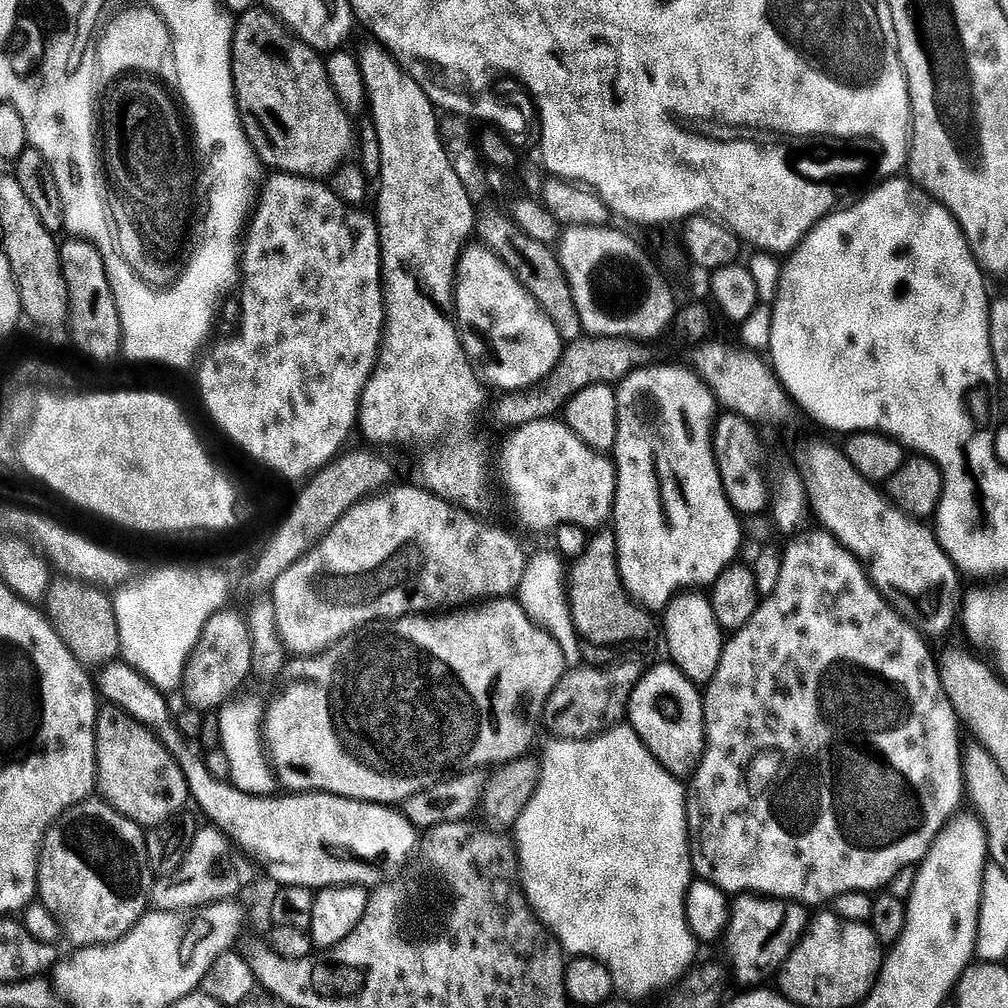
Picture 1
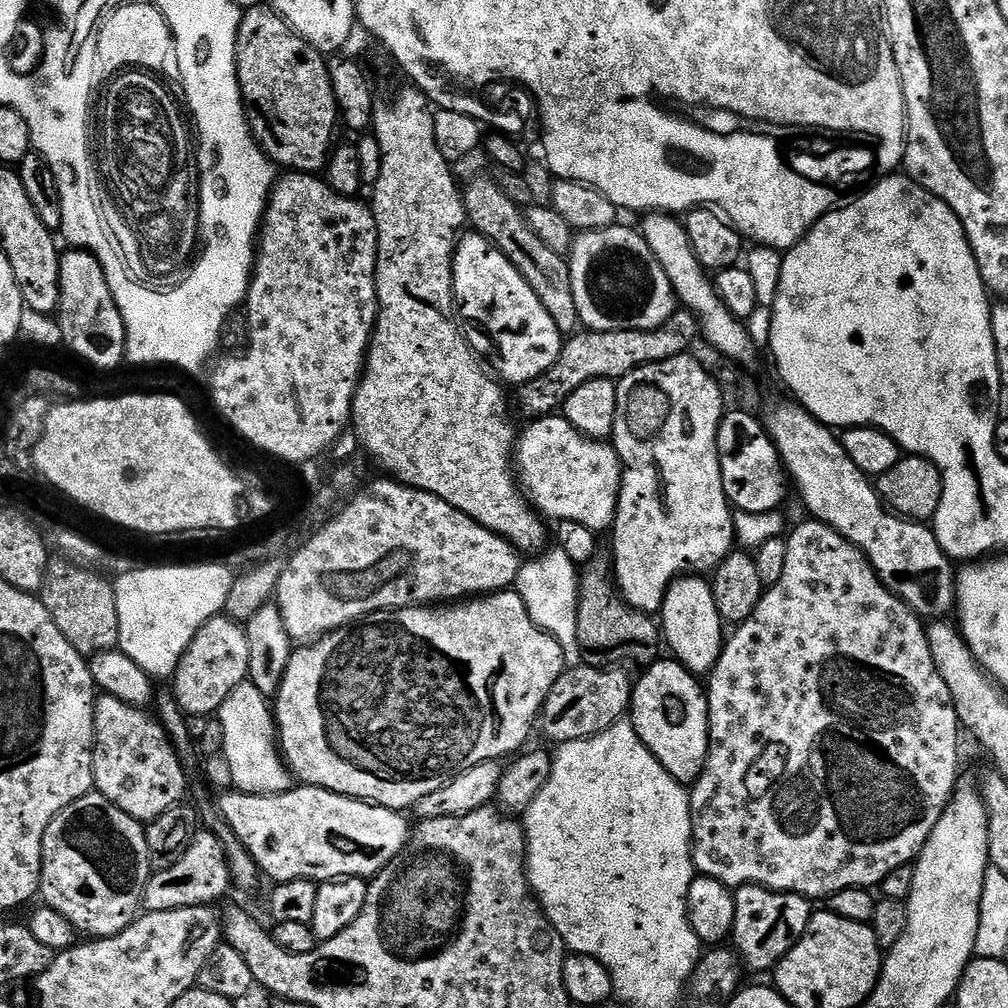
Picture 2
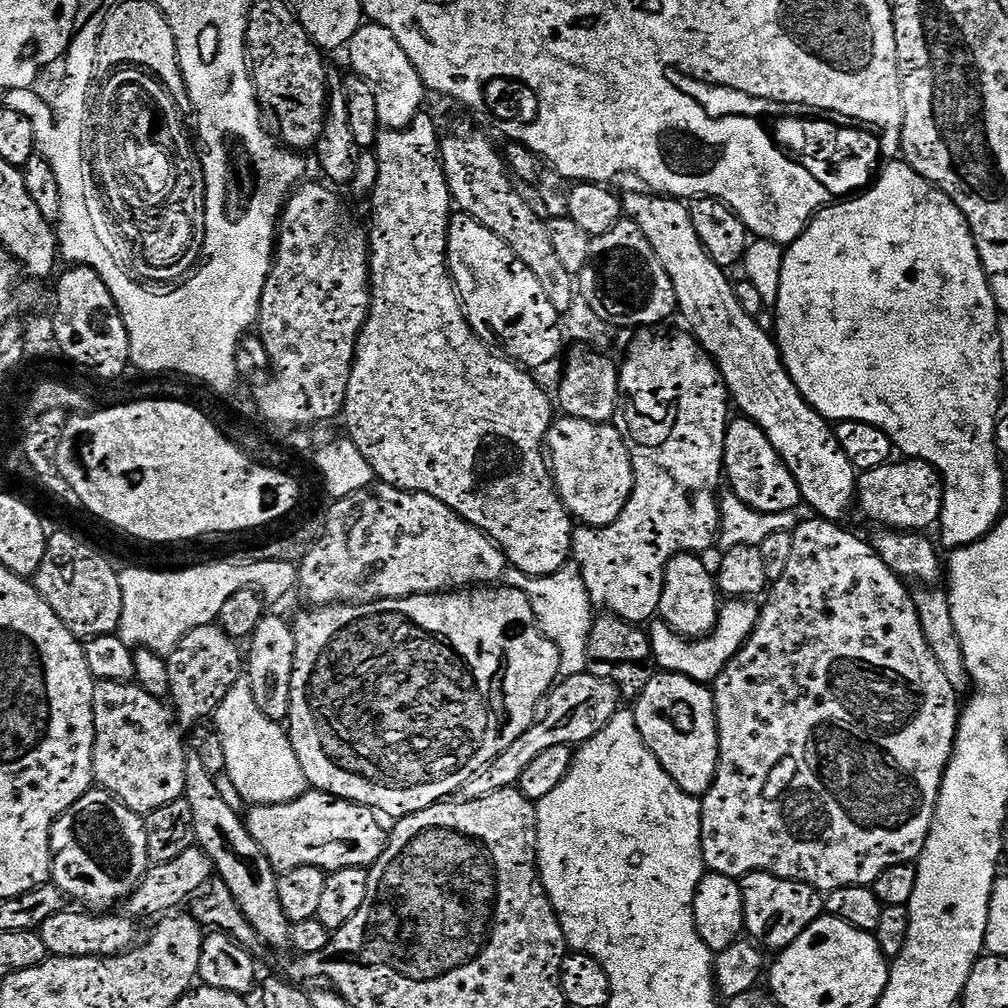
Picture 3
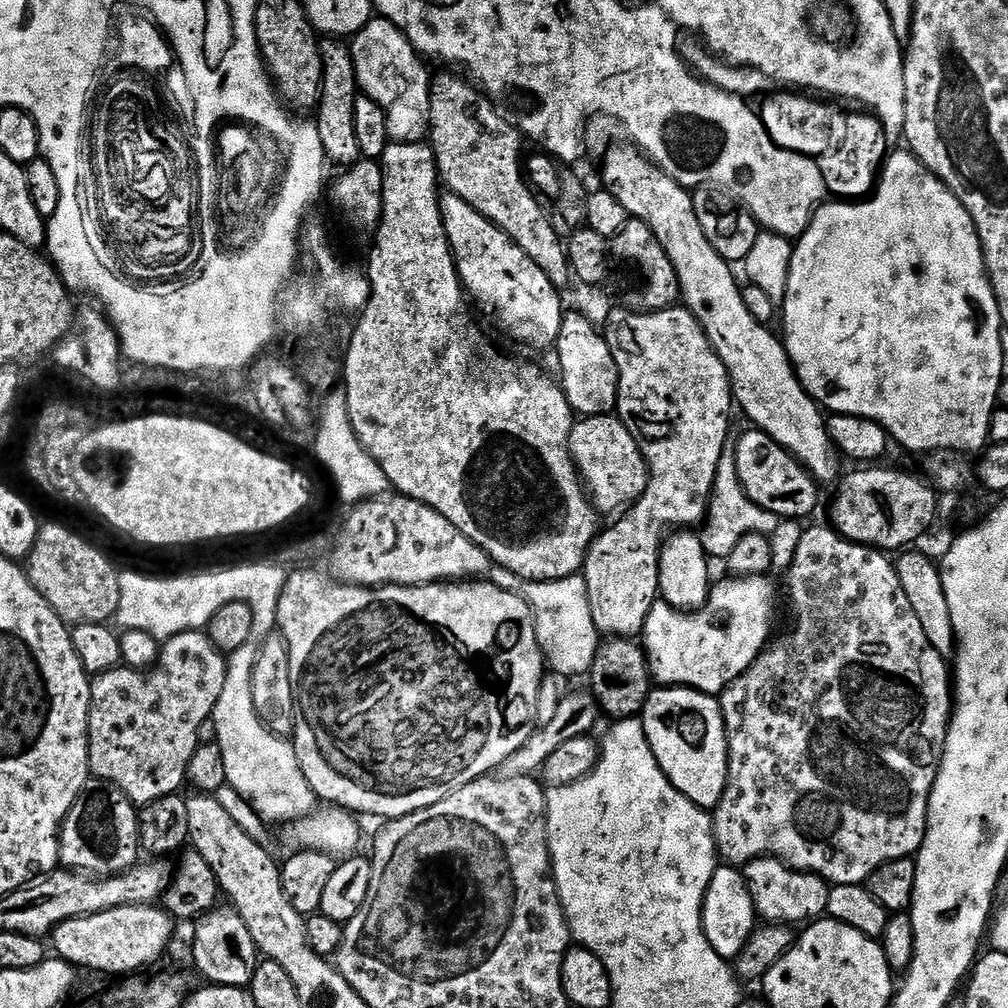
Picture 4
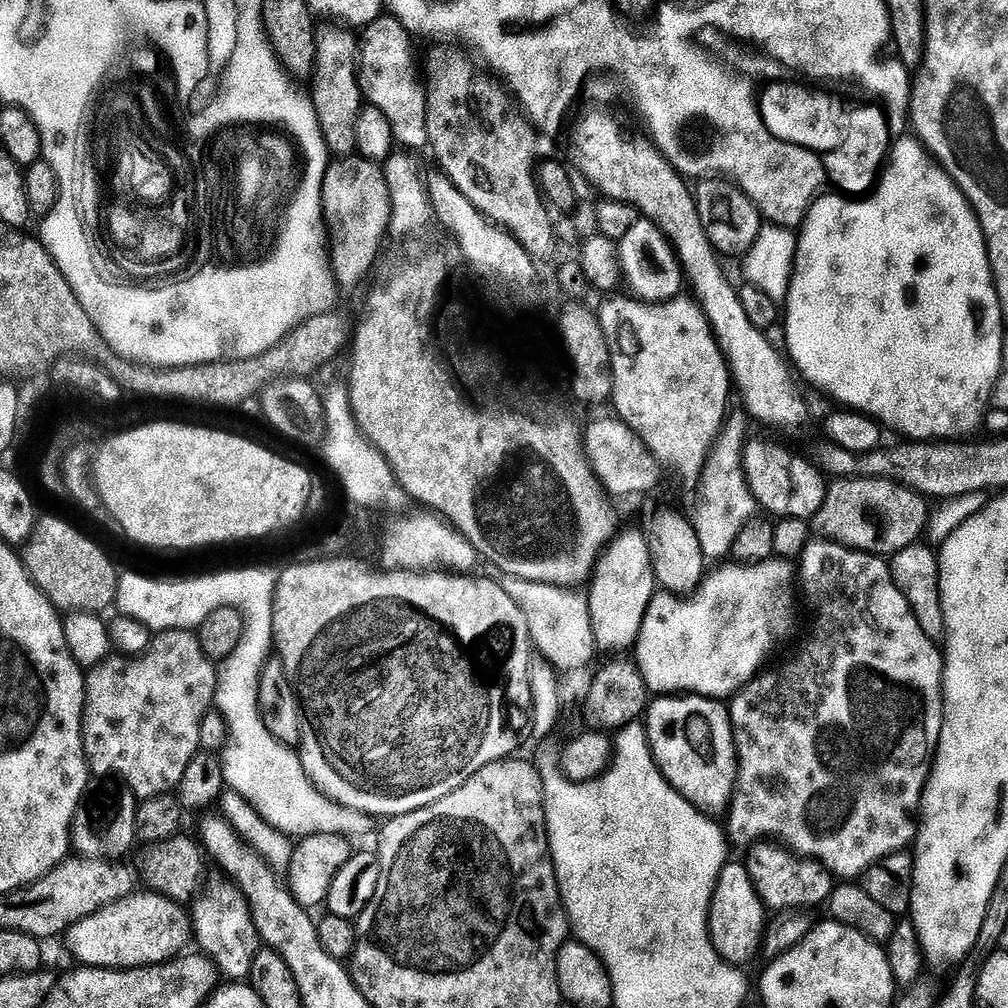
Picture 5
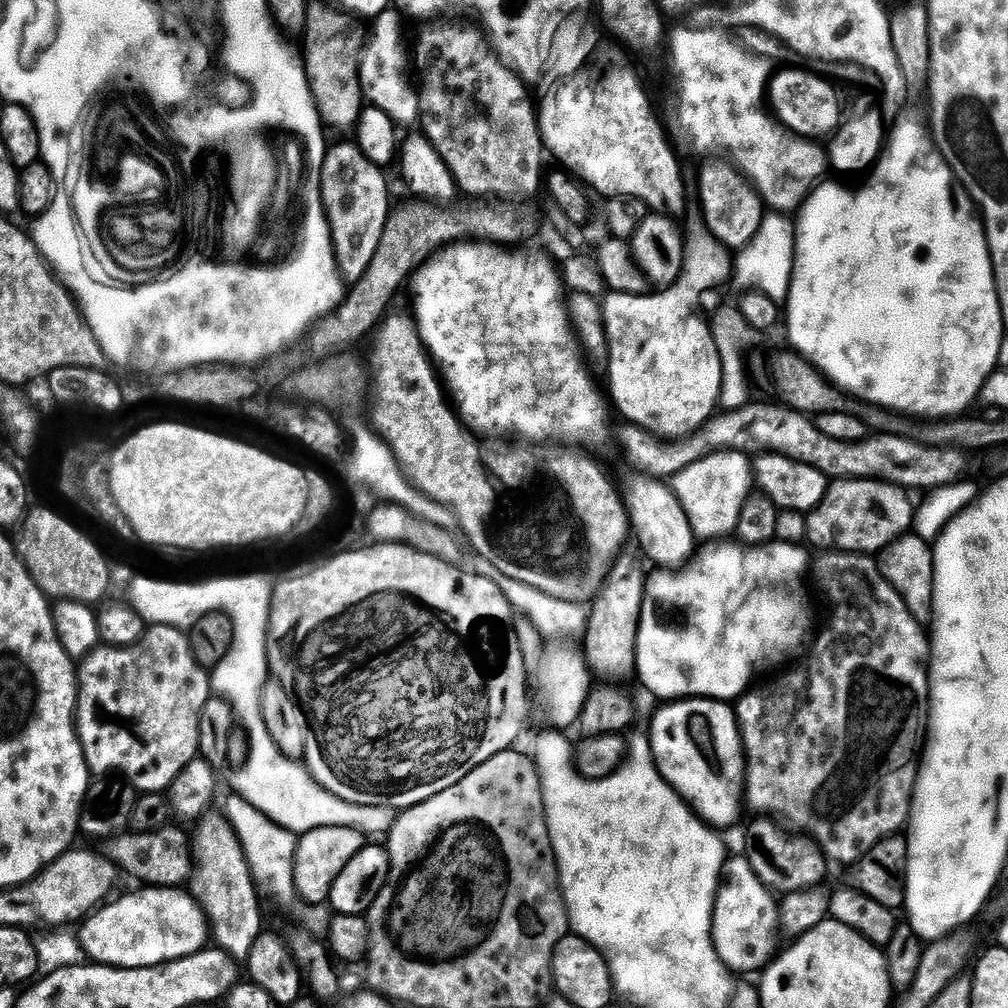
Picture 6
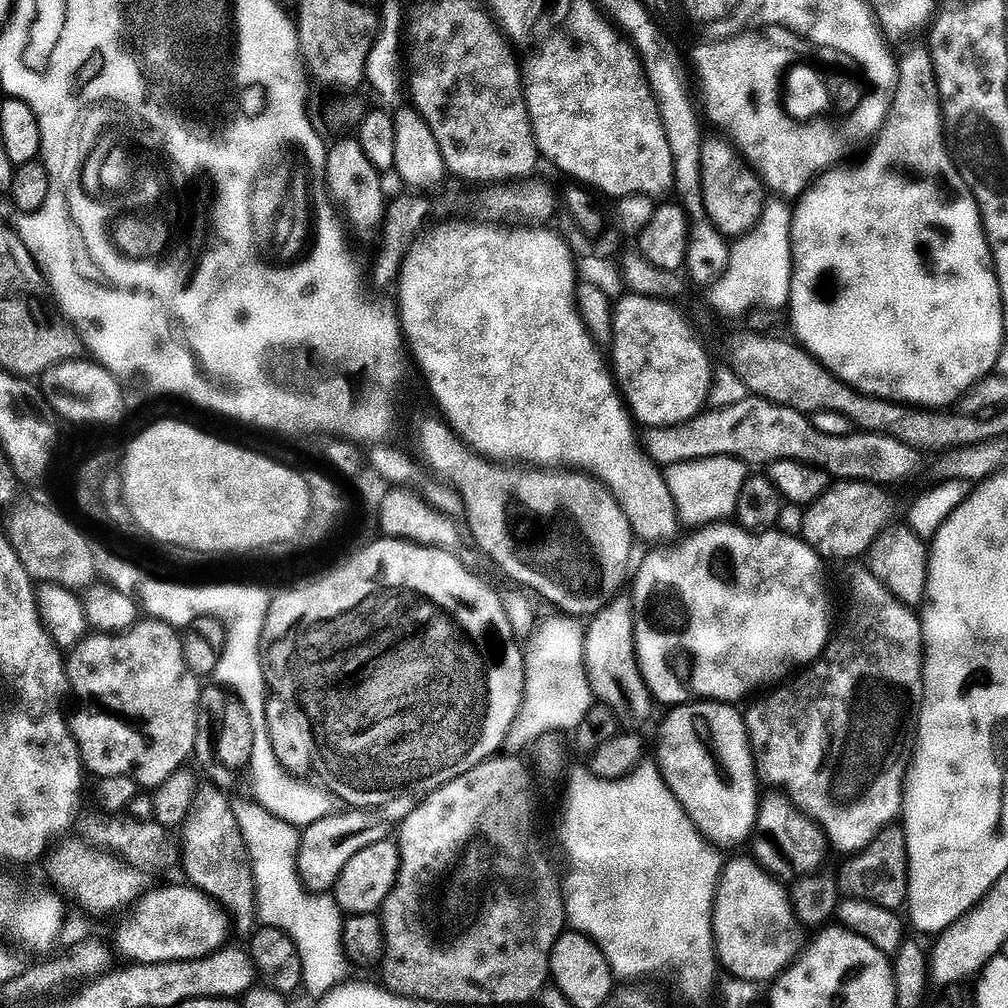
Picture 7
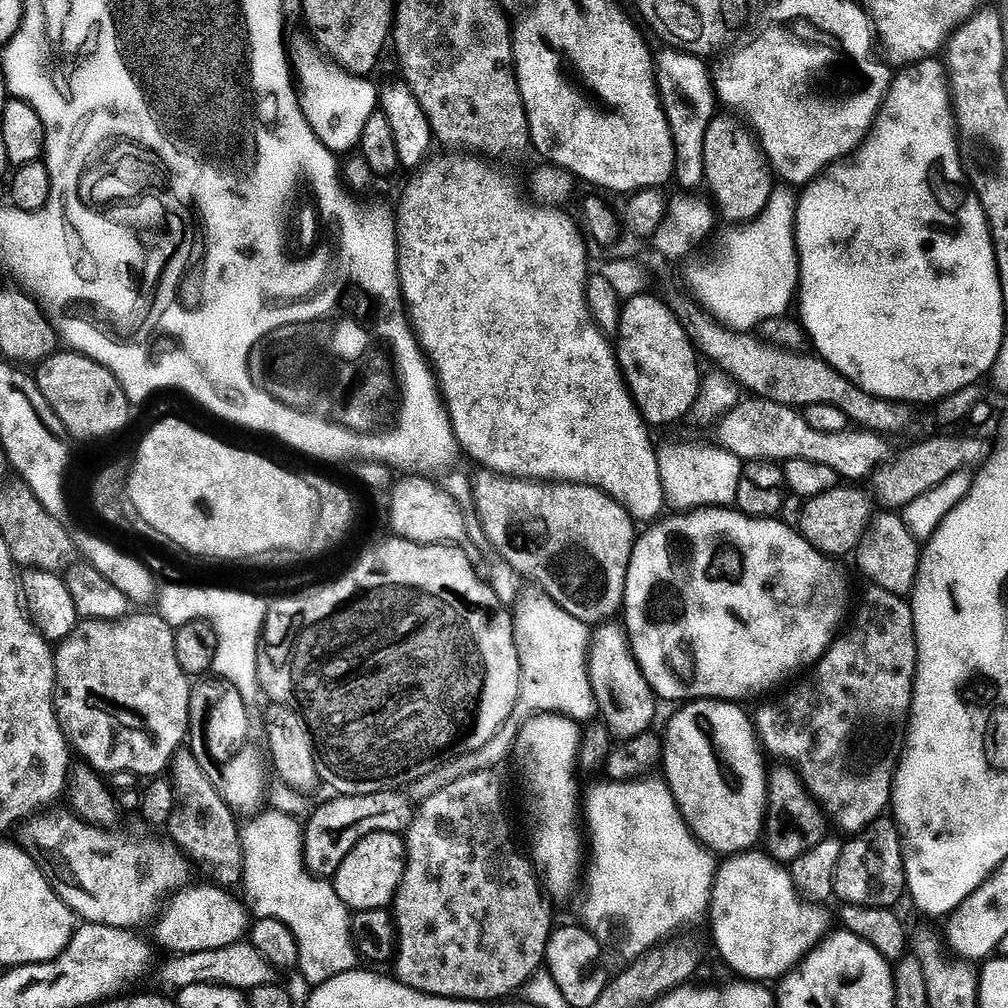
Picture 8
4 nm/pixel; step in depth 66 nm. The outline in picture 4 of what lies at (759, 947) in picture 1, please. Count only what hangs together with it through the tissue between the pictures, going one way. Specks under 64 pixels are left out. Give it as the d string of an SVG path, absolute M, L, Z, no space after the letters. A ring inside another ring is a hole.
M765 856L743 865L742 875L756 907L757 917L772 926L797 926L815 922L828 911L830 885L812 872L799 872L775 856Z

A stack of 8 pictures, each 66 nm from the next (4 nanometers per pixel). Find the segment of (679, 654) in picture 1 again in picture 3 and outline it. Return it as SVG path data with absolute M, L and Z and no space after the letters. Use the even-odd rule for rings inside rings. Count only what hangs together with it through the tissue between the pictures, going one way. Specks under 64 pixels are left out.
M681 554L668 563L664 571L664 589L660 599L658 616L663 623L685 638L703 638L716 626L716 617L722 607L716 601L718 589L713 569L703 564L696 554Z

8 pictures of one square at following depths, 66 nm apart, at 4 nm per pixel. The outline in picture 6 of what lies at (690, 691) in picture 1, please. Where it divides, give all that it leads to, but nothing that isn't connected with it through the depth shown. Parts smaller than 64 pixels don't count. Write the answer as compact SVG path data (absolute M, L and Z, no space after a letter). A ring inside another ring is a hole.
M711 698L678 699L665 705L665 708L661 712L659 709L650 720L652 759L664 775L666 783L705 824L716 830L730 827L739 818L740 807L746 804L746 753L733 705Z

